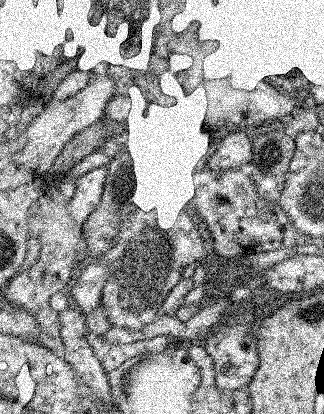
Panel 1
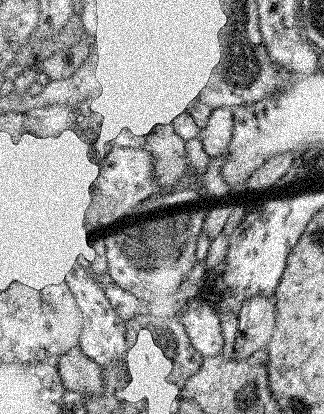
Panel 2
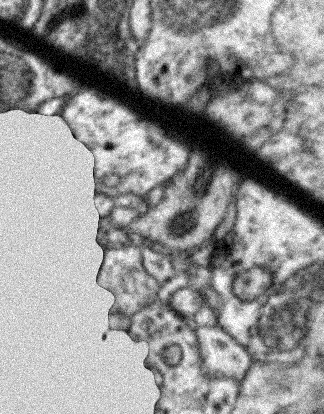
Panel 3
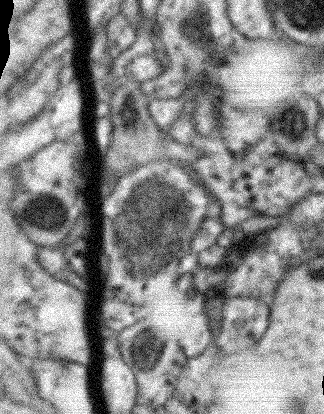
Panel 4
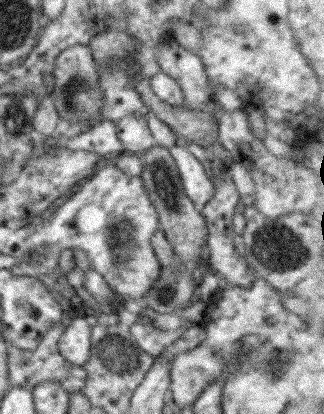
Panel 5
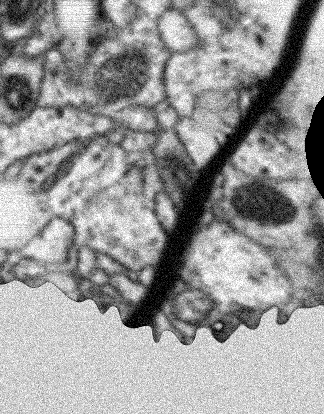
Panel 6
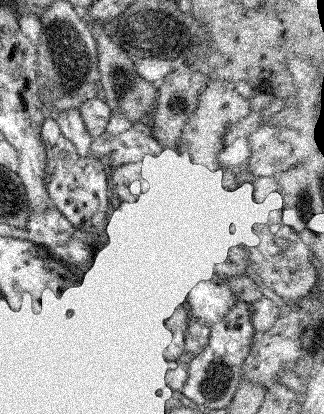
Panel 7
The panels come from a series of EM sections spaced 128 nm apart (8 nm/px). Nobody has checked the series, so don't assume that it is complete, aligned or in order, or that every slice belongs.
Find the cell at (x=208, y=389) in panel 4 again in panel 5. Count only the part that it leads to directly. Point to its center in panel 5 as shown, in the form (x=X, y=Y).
(x=26, y=369)

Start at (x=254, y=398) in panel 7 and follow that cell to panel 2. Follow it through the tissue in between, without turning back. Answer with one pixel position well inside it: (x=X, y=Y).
(x=76, y=374)

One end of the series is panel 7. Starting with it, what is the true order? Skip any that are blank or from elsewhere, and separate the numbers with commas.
7, 2, 4, 1, 5, 6, 3

